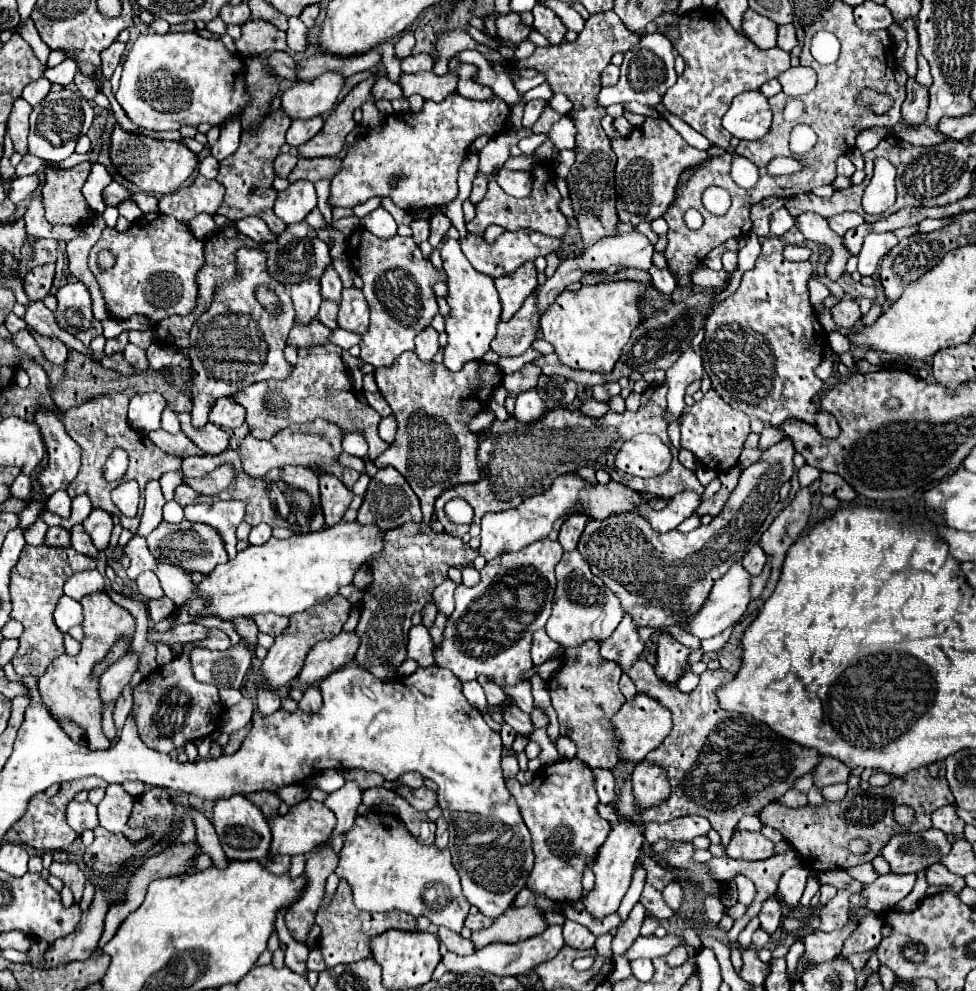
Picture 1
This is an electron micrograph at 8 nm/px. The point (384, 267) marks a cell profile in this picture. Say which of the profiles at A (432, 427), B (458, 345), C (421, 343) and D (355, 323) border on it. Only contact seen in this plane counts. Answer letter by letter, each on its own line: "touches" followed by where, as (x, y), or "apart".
A: touches (395, 358)
B: touches (445, 274)
C: touches (418, 334)
D: touches (368, 308)

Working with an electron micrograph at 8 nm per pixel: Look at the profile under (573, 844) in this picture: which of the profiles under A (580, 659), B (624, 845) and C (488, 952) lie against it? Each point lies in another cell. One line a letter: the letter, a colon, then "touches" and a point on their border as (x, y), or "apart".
A: touches (584, 762)
B: touches (603, 842)
C: apart

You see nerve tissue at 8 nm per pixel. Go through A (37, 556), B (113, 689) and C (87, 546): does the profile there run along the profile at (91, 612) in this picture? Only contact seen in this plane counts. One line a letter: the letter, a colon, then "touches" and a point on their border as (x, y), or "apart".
A: touches (49, 665)
B: touches (99, 696)
C: apart

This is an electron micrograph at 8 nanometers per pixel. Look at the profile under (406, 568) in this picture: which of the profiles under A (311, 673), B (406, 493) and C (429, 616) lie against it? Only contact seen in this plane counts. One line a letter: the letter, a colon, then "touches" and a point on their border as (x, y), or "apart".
A: touches (358, 644)
B: touches (402, 525)
C: touches (425, 604)

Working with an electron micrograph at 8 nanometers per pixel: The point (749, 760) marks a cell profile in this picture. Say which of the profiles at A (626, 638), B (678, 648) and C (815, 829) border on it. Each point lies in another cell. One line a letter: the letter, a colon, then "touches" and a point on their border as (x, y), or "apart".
A: touches (633, 664)
B: touches (662, 678)
C: touches (765, 806)

